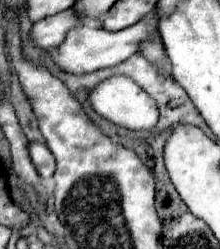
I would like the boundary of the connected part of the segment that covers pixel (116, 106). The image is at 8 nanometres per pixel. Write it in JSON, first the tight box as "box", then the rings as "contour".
{"box":[88,76,158,130],"contour":[[[112,76],[100,84],[96,84],[88,92],[88,102],[96,114],[114,126],[128,130],[152,130],[158,124],[158,106],[148,92],[144,92],[132,78],[128,76]]]}

